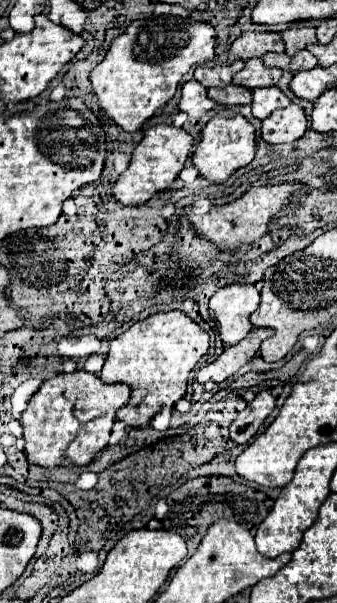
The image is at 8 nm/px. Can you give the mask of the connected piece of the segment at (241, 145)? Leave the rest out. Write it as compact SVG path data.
M228 108L218 110L202 130L202 140L192 154L192 162L198 172L212 184L226 182L238 168L248 166L256 154L256 132L254 126L238 112Z

